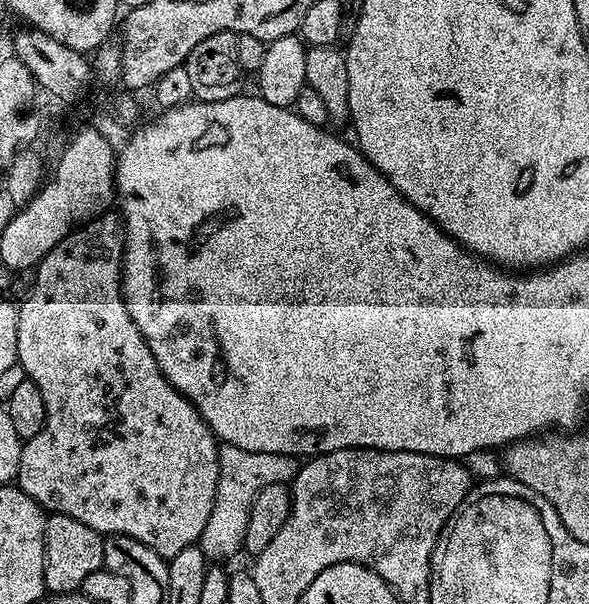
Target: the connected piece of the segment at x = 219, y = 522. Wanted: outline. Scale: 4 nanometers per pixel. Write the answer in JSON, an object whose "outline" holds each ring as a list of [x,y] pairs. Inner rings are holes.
{"outline":[[[228,443],[220,446],[216,500],[198,543],[210,562],[224,562],[224,559],[243,549],[250,510],[258,494],[270,484],[290,484],[296,478],[299,467],[300,462],[295,455],[246,452],[245,449],[235,448]]]}

